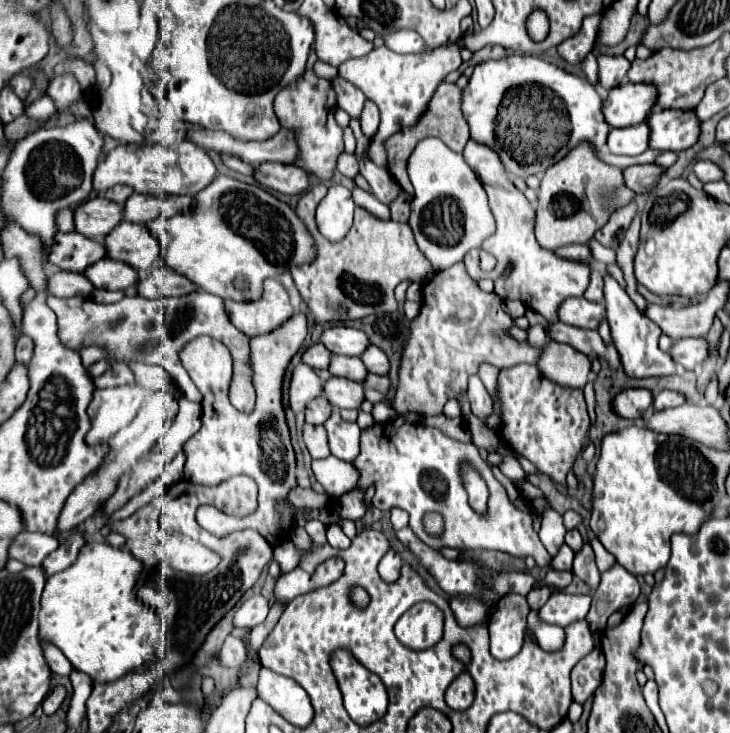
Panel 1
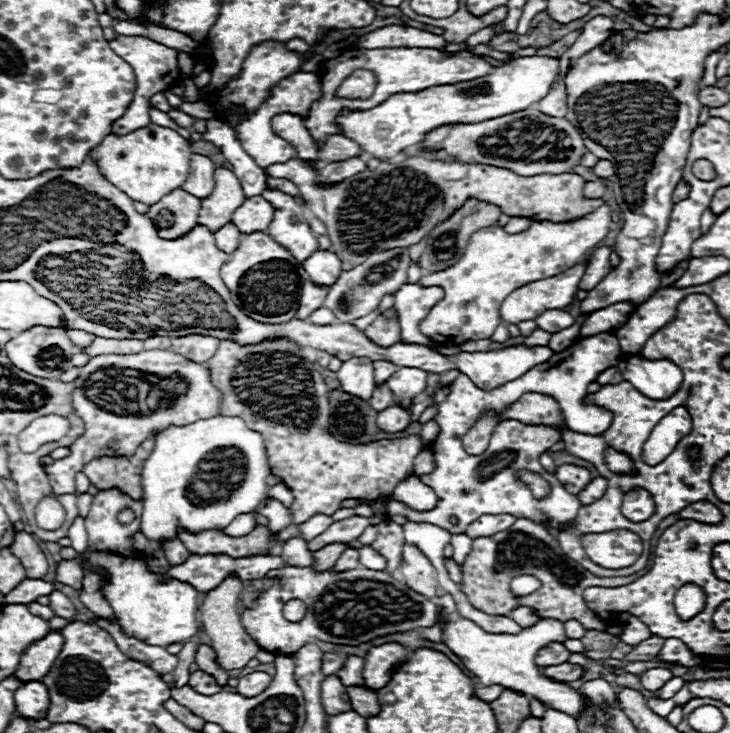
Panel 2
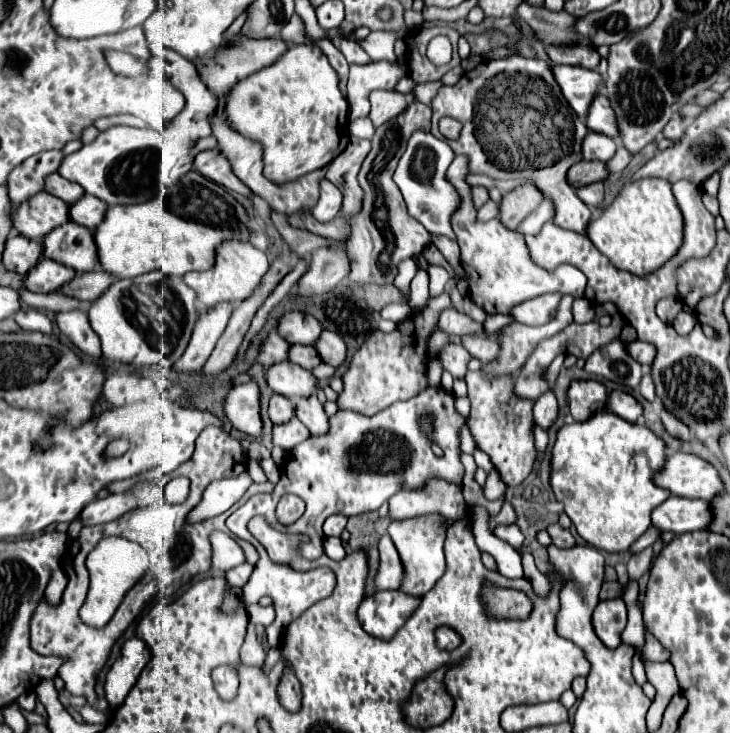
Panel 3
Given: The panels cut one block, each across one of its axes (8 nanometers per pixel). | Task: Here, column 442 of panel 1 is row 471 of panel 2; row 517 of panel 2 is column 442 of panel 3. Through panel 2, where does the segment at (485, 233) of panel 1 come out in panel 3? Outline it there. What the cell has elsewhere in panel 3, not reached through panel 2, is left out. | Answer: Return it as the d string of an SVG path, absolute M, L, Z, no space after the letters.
M414 132L404 152L404 158L400 158L398 162L394 182L404 196L408 214L416 218L428 230L428 234L456 240L456 234L452 230L452 216L460 206L460 198L454 186L446 180L446 170L452 160L454 152L446 142L438 140L430 132Z

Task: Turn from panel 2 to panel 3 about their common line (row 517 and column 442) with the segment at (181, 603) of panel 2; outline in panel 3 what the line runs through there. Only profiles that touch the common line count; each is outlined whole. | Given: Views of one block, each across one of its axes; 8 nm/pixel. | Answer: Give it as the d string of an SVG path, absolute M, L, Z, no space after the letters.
M522 56L482 60L474 70L464 72L458 84L442 86L430 106L434 112L430 132L436 138L446 140L438 132L442 116L452 116L462 124L460 138L446 142L454 154L468 156L472 174L486 174L494 180L532 178L544 196L554 202L554 224L586 234L590 210L570 186L568 170L582 160L582 140L590 130L568 106L548 62Z

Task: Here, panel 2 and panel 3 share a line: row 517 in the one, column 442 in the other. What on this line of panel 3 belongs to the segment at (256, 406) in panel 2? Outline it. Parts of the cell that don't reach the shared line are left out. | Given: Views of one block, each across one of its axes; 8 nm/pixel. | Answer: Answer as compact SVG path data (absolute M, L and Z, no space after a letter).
M448 292L430 298L422 310L410 314L396 326L394 332L386 334L376 330L350 360L350 368L342 376L344 390L338 398L338 406L342 410L354 410L364 416L372 416L390 404L398 400L410 400L428 388L428 342L438 330L440 312L446 308L454 308Z

